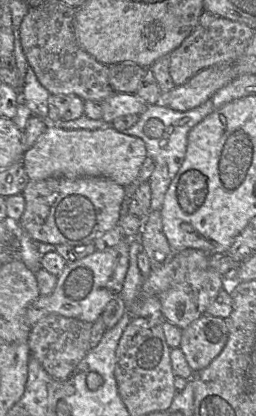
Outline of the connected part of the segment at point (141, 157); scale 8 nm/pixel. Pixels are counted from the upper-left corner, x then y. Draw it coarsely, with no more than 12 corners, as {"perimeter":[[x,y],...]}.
{"perimeter":[[50,124],[22,161],[30,180],[127,187],[146,158],[114,128]]}

